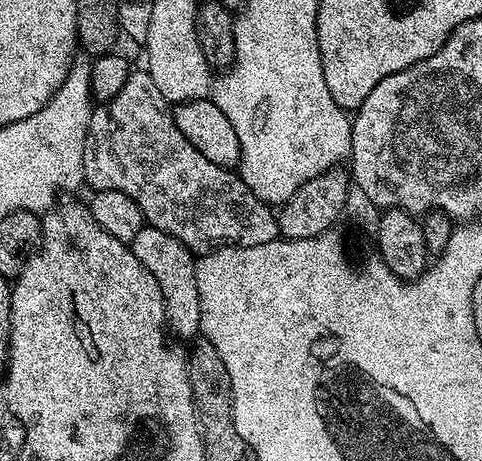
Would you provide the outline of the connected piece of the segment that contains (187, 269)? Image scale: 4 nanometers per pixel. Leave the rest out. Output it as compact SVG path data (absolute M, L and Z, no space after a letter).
M144 224L141 231L137 231L135 238L129 242L133 255L153 271L153 279L161 287L161 295L165 303L165 315L167 316L167 328L172 334L179 337L194 338L199 333L201 323L201 299L197 287L197 275L195 274L196 258L191 250L186 249L181 242L173 239L165 231L157 231L157 227Z

